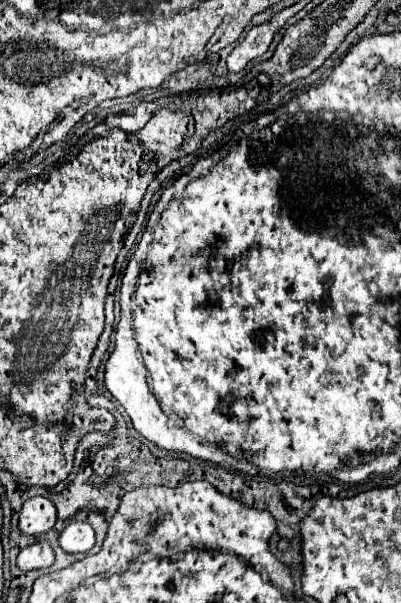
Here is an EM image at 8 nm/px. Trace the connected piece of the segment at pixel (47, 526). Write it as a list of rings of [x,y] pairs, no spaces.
[[[45,496],[29,498],[19,512],[19,530],[25,534],[43,534],[55,526],[57,510]]]

